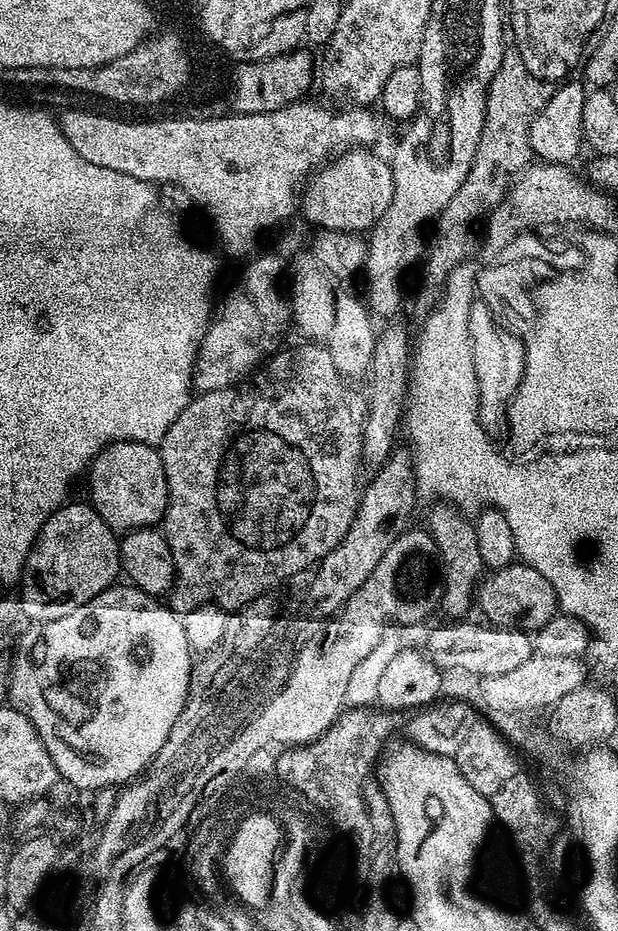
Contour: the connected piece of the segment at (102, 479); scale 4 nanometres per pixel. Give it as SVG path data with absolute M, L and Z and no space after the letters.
M119 440L113 444L107 444L95 458L87 469L88 492L90 503L95 508L113 532L123 534L132 532L136 528L150 528L159 525L164 519L164 512L168 509L168 487L166 486L166 470L162 466L162 458L159 451L151 444L142 442L130 442L129 440Z

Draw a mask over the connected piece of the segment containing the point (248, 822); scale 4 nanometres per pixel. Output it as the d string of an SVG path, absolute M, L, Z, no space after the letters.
M263 810L253 811L246 815L235 825L234 831L231 833L230 839L227 841L226 847L222 852L222 870L224 866L224 876L228 879L228 884L232 887L232 892L236 895L235 899L239 903L250 905L260 897L268 895L269 887L272 882L273 865L277 859L278 853L282 848L282 829L277 821L264 813Z

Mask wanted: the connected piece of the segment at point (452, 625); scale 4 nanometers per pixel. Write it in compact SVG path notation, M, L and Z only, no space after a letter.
M444 622L428 636L426 653L441 670L457 668L472 676L487 678L498 674L510 674L510 670L530 662L534 655L533 637L522 628L497 628L487 622Z

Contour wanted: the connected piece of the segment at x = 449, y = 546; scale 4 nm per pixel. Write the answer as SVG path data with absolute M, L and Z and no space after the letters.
M438 502L438 504L431 508L428 516L428 524L426 523L427 531L431 532L434 537L436 545L440 547L440 558L442 563L441 573L441 595L440 595L440 610L445 613L447 619L462 620L469 610L470 606L474 604L476 596L476 583L481 579L484 572L482 556L478 549L478 538L475 525L466 520L461 511L458 511L453 505L446 502Z

